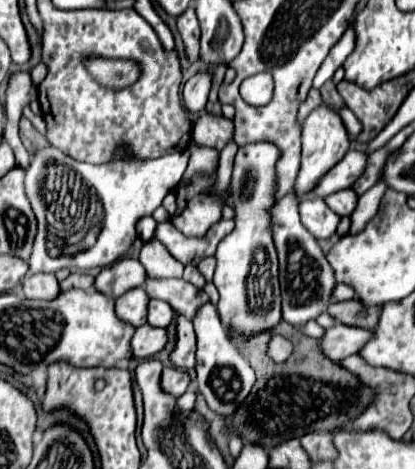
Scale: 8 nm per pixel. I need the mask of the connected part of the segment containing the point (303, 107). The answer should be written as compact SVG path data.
M311 88L307 95L307 99L299 105L299 115L297 115L297 121L299 121L299 123L303 123L303 119L305 119L307 115L309 115L309 113L311 113L311 111L313 111L313 109L315 109L315 107L317 107L317 105L321 102L322 97L320 91Z

